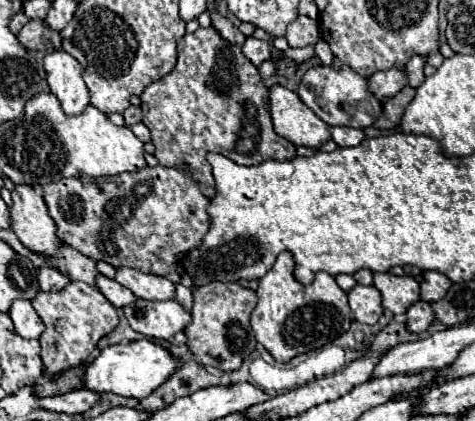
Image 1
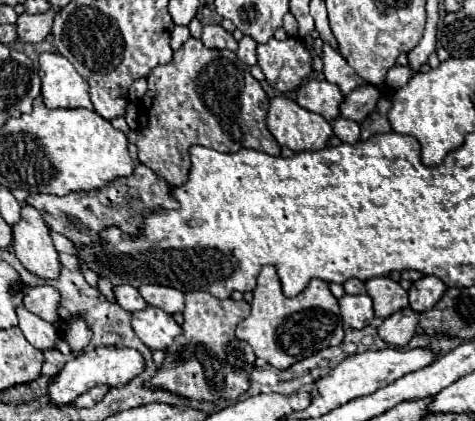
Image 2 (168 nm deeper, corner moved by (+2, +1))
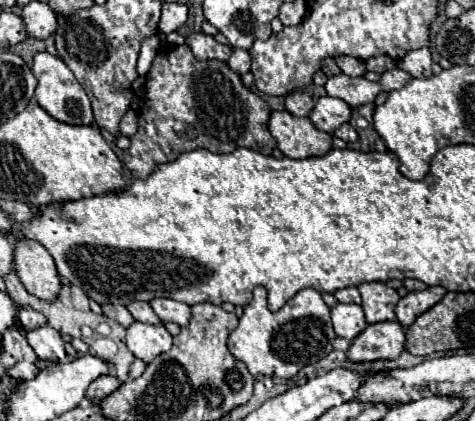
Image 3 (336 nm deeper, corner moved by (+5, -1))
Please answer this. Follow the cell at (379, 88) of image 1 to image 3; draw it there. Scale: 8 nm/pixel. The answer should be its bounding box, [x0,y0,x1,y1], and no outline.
[308,96,352,134]

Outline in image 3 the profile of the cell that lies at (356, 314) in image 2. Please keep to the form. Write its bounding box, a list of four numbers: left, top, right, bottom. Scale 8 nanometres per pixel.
[332,304,368,340]

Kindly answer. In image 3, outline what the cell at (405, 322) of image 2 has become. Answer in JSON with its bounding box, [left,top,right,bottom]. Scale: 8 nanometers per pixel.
[348,320,406,362]

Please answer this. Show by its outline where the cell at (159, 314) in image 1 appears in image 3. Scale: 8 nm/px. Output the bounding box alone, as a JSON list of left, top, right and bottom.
[126,322,172,362]

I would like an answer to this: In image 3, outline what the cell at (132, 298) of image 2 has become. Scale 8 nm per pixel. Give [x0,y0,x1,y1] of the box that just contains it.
[128,300,160,324]

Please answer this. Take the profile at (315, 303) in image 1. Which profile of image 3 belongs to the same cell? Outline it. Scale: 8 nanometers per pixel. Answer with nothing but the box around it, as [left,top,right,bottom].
[228,286,336,380]

